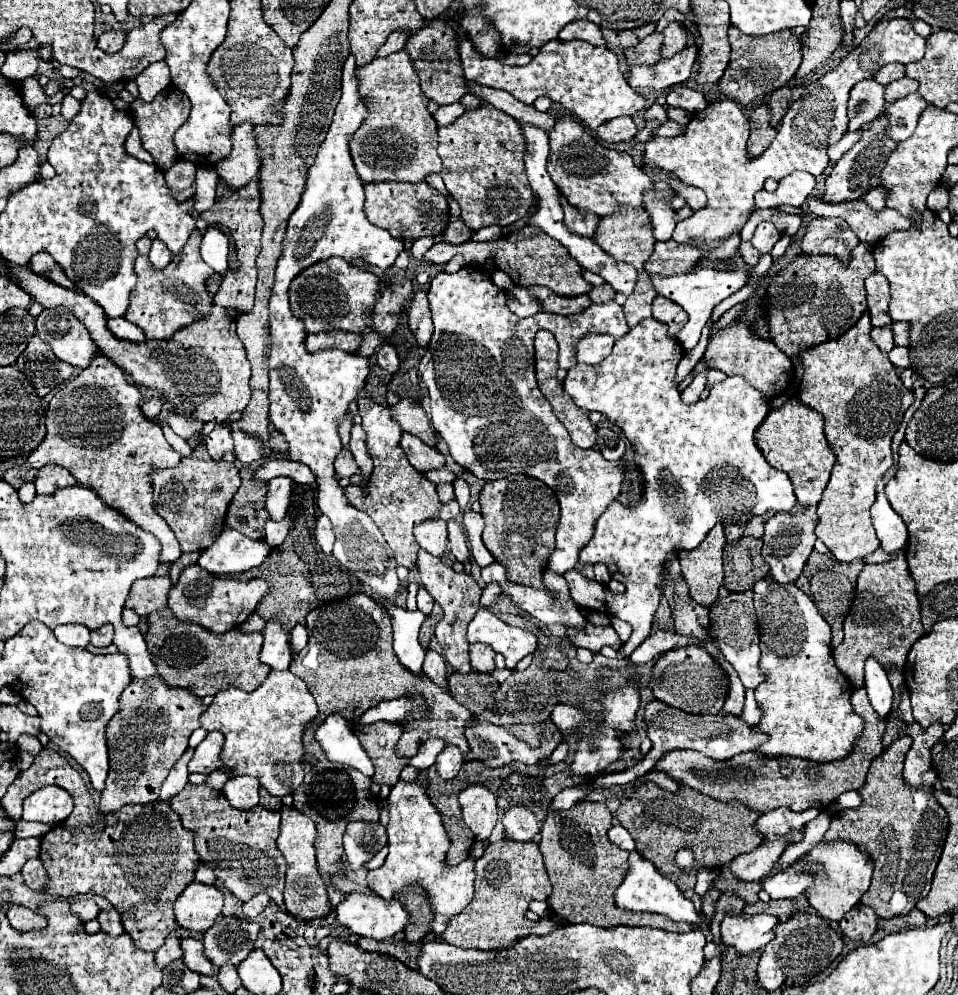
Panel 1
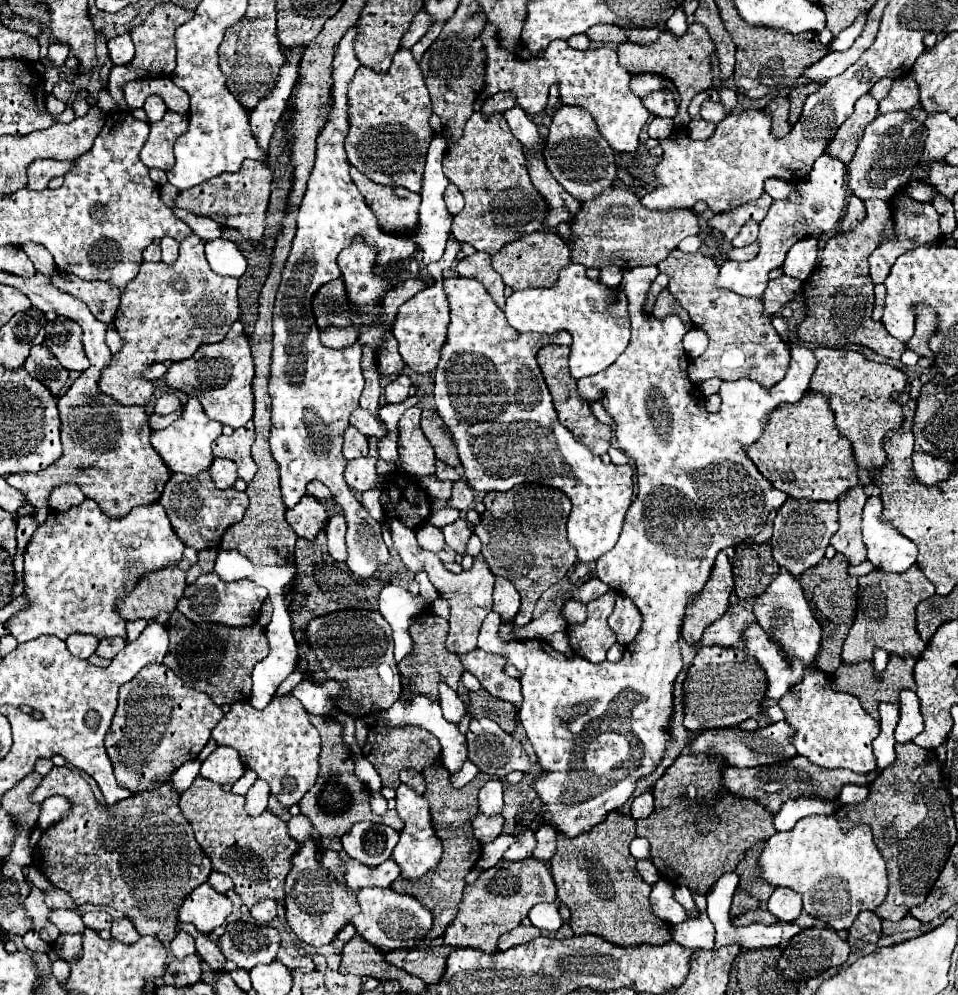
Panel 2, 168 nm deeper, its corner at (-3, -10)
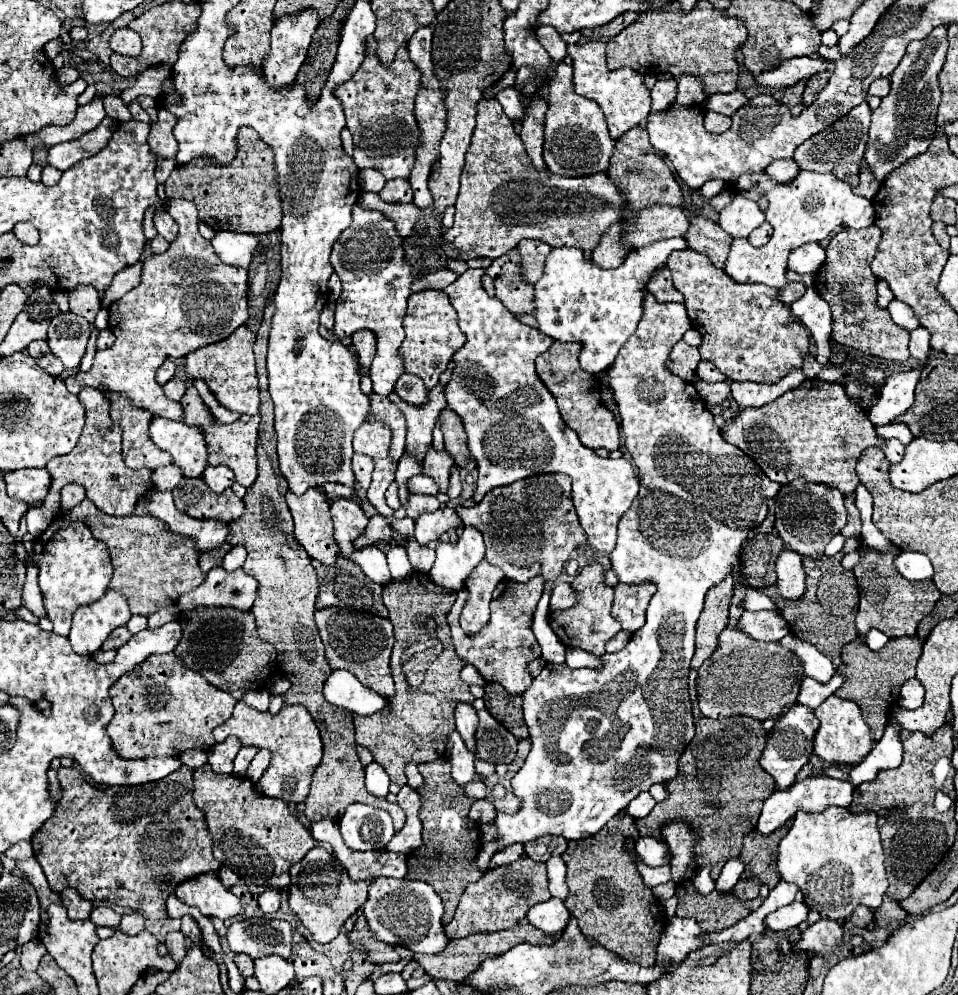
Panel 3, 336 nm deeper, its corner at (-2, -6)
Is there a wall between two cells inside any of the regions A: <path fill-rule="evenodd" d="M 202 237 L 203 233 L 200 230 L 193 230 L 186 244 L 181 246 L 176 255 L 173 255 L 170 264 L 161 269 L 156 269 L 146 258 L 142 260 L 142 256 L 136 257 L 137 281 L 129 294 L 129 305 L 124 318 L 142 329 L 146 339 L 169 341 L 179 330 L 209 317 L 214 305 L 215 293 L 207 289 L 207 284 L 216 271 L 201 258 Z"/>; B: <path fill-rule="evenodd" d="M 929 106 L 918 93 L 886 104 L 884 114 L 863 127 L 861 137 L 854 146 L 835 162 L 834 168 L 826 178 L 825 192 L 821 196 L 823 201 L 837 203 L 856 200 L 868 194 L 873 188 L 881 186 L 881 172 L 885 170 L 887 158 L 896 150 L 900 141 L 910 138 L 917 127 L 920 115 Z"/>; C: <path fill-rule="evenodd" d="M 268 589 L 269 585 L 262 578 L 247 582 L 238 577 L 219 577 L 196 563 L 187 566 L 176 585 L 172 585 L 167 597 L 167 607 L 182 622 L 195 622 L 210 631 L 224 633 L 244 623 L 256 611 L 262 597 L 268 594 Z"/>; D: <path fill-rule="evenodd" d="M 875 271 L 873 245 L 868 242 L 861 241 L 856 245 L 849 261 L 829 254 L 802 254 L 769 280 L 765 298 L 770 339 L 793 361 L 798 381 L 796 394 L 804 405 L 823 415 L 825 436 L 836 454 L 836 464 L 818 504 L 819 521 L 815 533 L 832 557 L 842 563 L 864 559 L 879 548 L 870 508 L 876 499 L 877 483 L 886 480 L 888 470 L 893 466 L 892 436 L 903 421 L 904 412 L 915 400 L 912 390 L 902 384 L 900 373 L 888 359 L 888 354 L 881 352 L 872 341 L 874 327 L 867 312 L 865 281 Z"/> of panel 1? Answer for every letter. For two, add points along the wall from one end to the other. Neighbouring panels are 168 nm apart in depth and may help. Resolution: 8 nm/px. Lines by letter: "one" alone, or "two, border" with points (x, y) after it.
A: one
B: two, border (884, 114), (888, 122), (886, 132), (898, 142)
C: one
D: two, border (866, 311), (854, 325), (838, 337), (804, 346), (798, 353), (802, 372), (797, 380)

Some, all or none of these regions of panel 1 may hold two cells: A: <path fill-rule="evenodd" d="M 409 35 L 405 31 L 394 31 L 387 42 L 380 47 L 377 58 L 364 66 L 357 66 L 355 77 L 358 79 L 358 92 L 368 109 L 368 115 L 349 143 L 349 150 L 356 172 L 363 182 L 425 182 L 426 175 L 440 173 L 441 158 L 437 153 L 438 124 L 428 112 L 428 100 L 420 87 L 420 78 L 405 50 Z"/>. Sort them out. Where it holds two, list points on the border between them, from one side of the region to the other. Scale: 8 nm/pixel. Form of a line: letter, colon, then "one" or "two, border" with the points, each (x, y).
A: two, border (404, 49), (402, 48), (388, 55), (377, 57)

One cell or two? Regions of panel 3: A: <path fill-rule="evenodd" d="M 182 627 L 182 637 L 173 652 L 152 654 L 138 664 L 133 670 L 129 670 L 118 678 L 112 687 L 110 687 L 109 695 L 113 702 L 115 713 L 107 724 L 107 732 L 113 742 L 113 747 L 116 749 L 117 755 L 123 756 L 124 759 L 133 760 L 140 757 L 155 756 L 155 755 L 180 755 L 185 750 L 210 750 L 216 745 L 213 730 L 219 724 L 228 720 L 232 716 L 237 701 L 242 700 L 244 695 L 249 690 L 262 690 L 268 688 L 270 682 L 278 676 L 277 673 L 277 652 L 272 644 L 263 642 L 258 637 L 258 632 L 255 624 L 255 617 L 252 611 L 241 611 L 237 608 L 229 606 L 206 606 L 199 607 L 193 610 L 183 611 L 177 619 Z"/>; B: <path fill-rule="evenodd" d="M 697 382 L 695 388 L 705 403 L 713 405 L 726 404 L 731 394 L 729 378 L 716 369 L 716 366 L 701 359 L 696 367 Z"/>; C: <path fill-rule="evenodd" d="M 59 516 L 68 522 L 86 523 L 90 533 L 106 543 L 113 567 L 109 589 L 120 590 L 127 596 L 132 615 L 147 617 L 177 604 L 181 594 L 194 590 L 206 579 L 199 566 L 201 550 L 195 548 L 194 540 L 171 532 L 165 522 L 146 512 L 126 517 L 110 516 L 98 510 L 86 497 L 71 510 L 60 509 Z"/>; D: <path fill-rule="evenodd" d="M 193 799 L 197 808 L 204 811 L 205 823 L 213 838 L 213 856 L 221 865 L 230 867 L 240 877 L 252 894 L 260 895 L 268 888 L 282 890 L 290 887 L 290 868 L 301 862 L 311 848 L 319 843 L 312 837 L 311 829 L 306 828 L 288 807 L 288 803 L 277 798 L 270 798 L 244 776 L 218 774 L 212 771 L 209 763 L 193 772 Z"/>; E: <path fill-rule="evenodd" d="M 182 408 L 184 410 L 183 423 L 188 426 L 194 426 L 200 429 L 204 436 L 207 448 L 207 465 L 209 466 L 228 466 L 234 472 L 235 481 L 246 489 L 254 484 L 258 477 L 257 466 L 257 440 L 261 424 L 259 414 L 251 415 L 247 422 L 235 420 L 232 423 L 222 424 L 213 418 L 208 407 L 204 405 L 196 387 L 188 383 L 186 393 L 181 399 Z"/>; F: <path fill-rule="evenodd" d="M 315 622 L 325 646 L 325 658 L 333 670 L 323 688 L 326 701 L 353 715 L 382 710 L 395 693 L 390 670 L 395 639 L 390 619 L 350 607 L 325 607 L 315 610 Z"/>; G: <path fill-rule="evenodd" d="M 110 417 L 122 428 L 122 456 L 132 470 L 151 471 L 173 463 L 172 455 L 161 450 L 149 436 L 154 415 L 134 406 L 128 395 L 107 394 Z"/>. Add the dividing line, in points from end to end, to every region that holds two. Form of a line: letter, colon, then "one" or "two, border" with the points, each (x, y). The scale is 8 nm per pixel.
A: two, border (173, 652), (187, 667), (197, 671), (209, 683), (227, 691), (237, 700)
B: two, border (697, 379), (709, 382), (728, 381)
C: one
D: one
E: one
F: two, border (333, 671), (340, 668), (349, 671), (367, 688), (379, 694), (386, 701)
G: one

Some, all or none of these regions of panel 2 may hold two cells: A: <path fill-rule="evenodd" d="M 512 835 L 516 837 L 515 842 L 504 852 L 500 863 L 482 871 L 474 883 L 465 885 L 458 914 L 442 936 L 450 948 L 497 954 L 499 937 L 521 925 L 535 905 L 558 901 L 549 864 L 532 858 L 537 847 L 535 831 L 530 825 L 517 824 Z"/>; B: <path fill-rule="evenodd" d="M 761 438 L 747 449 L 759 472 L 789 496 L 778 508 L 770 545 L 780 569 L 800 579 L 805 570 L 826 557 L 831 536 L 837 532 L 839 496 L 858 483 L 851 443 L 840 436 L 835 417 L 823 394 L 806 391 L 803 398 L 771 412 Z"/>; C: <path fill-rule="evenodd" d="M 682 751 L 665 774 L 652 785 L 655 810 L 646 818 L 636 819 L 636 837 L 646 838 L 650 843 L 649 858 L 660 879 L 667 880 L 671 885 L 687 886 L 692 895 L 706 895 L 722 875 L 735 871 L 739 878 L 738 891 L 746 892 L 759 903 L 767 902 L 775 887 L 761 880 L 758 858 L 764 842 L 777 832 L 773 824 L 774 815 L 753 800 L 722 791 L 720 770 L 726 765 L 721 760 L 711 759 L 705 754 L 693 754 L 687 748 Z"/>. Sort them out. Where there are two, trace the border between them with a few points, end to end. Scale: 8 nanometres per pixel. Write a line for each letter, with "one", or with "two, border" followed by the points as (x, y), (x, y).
A: two, border (531, 857), (529, 856), (522, 860), (502, 859)
B: two, border (789, 497), (807, 499), (809, 501), (835, 501)
C: two, border (763, 843), (758, 842), (755, 844), (743, 856), (734, 870)

